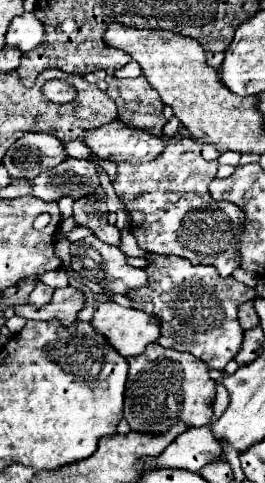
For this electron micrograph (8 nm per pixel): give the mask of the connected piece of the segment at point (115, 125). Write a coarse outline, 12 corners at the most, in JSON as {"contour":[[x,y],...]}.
{"contour":[[112,120],[86,146],[114,162],[150,162],[182,136],[154,136]]}

